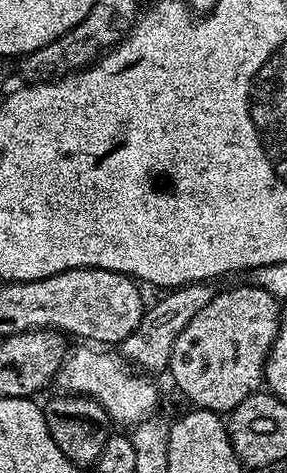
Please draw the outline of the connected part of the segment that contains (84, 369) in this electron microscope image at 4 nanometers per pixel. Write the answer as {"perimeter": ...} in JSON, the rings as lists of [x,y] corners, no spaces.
{"perimeter":[[[95,350],[68,353],[57,375],[57,382],[63,385],[64,391],[98,400],[112,423],[120,422],[131,428],[150,415],[147,413],[155,404],[155,386],[147,378],[138,378],[134,374],[136,371],[122,357],[112,354],[98,354]]]}

